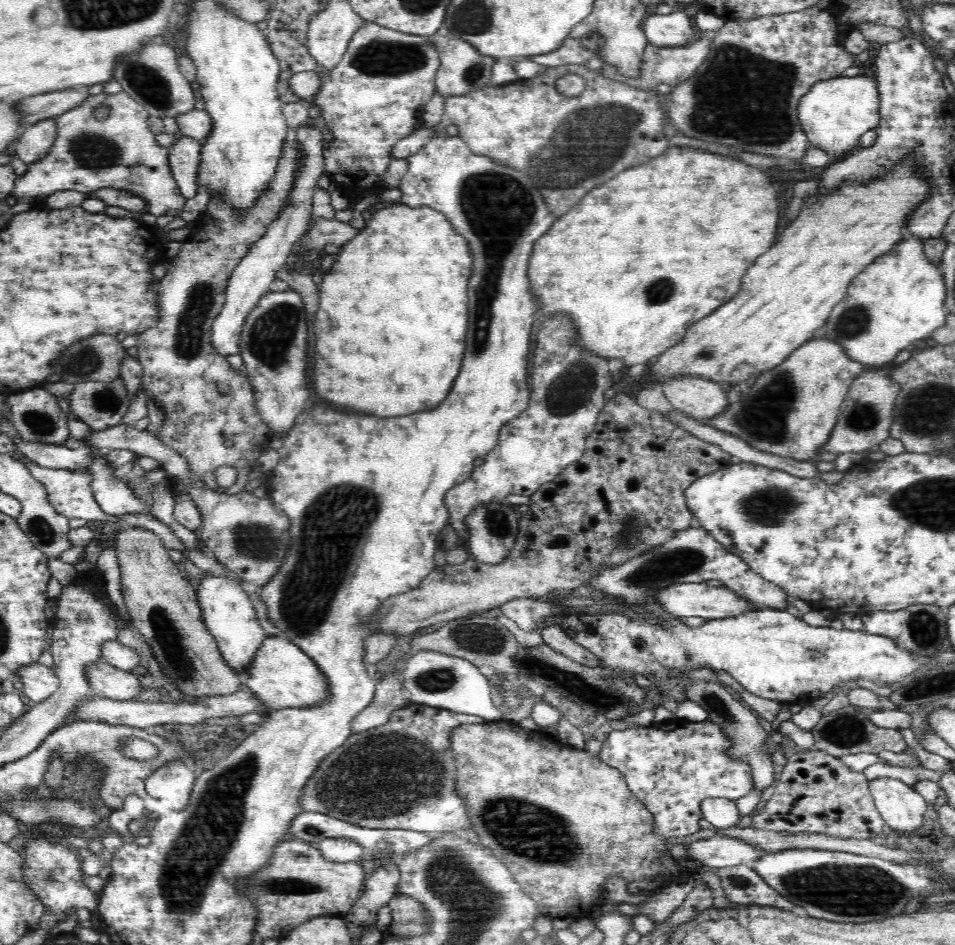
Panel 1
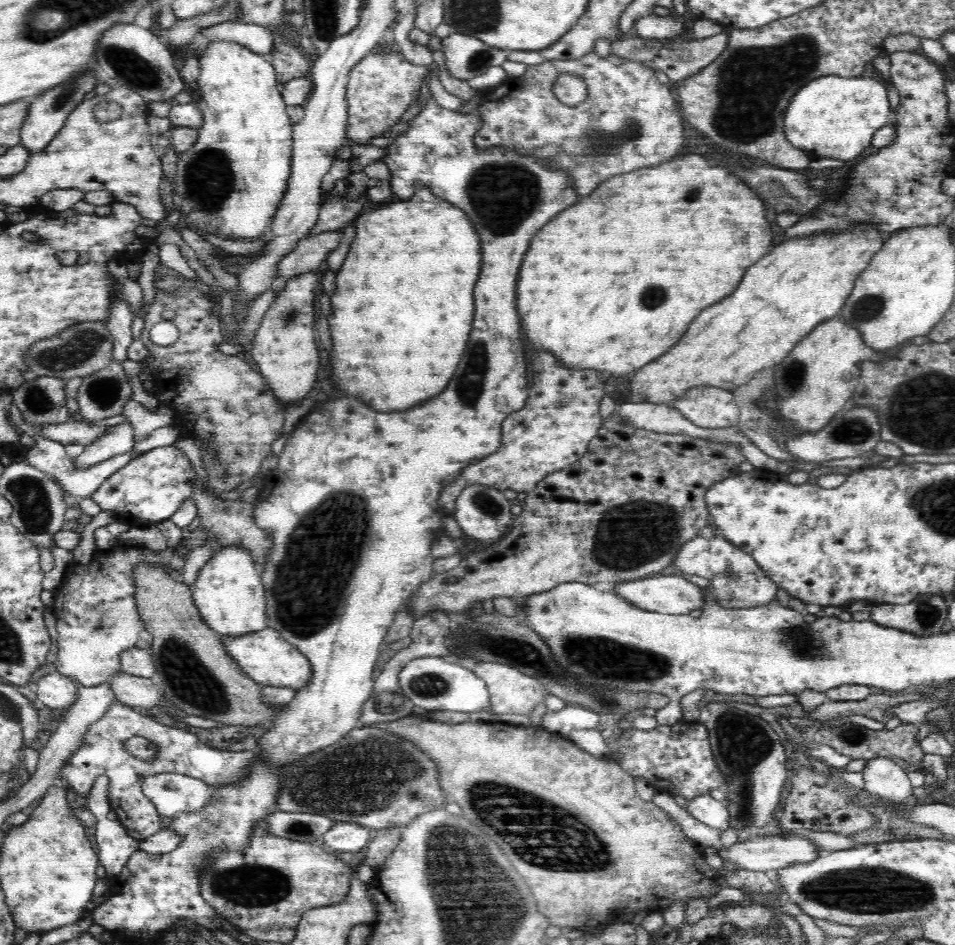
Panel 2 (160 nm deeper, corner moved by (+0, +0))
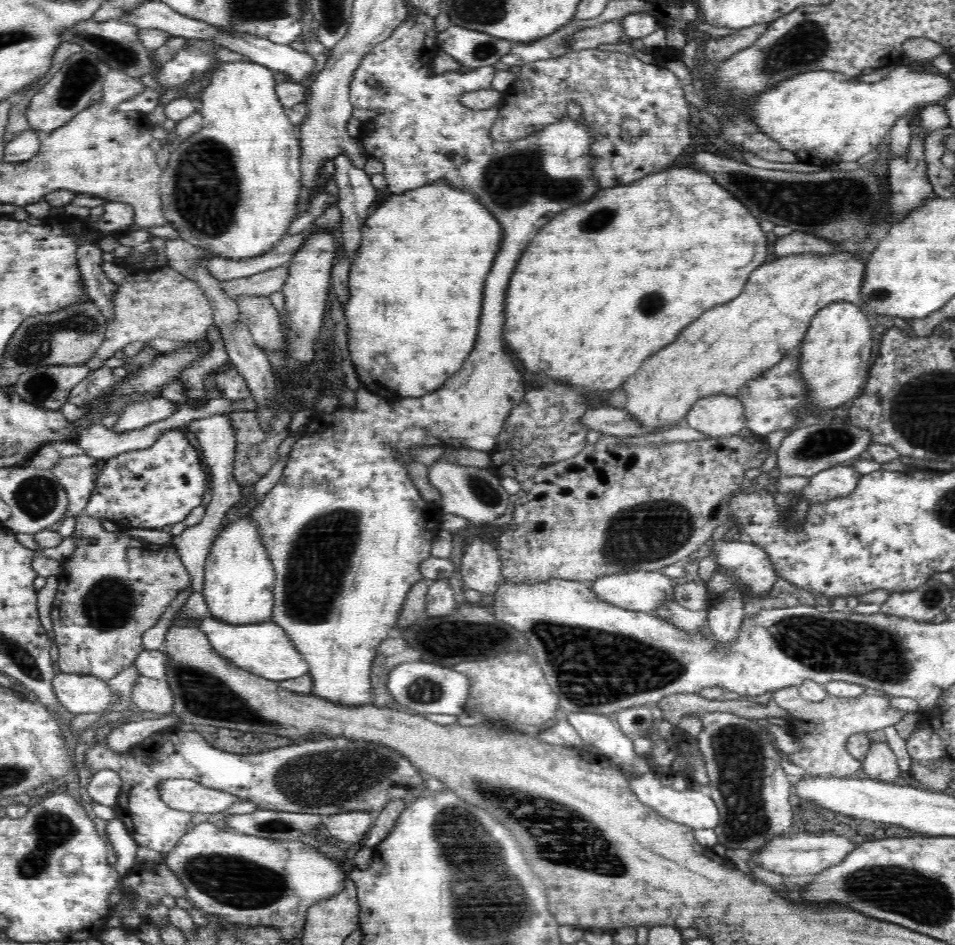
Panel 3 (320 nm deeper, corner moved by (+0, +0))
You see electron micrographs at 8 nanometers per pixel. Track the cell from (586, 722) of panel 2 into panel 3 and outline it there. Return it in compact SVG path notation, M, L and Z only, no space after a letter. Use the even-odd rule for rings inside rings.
M570 712L565 717L584 742L594 745L598 752L613 764L616 763L618 767L622 764L634 765L636 777L652 770L648 760L636 754L633 740L618 728L618 724L608 719L607 715Z

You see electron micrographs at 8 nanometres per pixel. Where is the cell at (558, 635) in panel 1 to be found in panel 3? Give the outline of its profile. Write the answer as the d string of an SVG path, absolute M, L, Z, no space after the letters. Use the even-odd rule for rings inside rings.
M479 539L468 544L460 560L460 573L468 588L481 592L488 599L502 581L500 572L502 561L498 547Z

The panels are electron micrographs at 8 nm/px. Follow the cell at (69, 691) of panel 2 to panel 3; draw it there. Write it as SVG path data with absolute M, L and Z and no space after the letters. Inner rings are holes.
M58 671L52 678L52 687L63 708L74 715L106 712L118 696L110 689L108 681L92 675Z

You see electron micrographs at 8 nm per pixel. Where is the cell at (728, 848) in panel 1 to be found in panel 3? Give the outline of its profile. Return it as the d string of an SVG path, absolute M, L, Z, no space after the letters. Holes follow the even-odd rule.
M800 832L772 838L770 842L766 842L764 848L760 848L758 854L754 854L752 859L760 867L783 876L816 875L830 866L837 866L838 862L843 862L842 858L846 858L846 854L850 854L854 848L856 848L854 842L836 834Z

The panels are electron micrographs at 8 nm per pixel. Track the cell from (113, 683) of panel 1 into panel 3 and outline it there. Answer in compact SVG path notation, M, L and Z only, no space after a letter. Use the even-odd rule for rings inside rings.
M138 676L132 686L131 700L140 710L150 711L155 716L173 711L174 695L168 681L164 679Z

